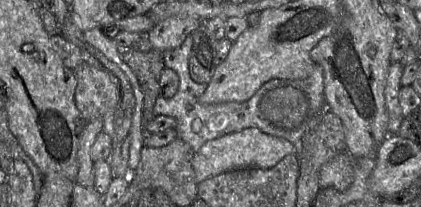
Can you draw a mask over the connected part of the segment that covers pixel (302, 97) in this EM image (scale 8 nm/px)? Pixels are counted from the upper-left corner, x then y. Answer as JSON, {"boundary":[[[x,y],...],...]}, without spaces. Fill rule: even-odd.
{"boundary":[[[190,34],[180,47],[163,52],[165,67],[175,71],[179,77],[179,88],[170,99],[159,95],[153,109],[155,117],[159,115],[173,117],[176,120],[175,131],[178,137],[188,143],[195,153],[208,141],[244,129],[257,128],[265,134],[286,139],[294,144],[297,155],[297,148],[304,136],[317,127],[326,111],[322,66],[315,64],[313,72],[305,79],[271,79],[244,102],[201,104],[199,97],[205,92],[208,84],[196,83],[190,77],[189,56],[192,45]]]}

